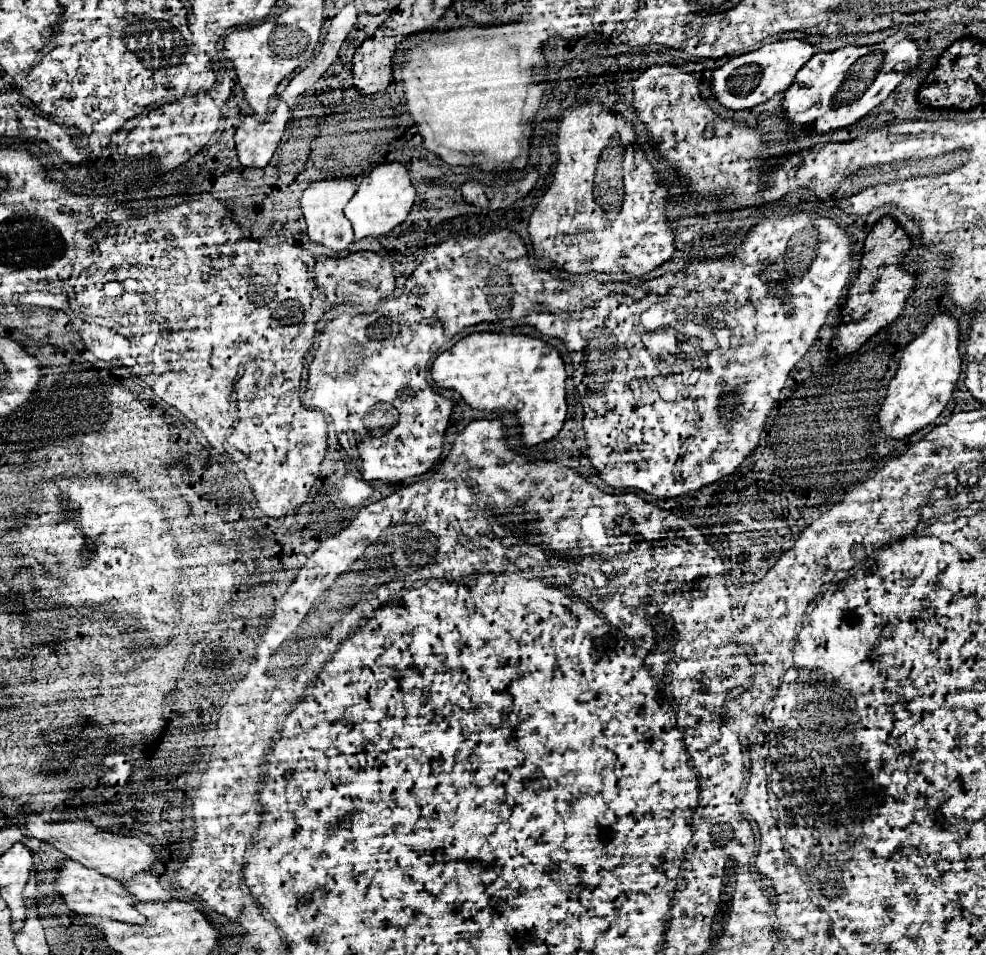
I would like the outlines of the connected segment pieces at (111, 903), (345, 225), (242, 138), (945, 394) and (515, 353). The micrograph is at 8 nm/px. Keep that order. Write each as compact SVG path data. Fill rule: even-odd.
M59 859L59 875L55 879L55 891L71 913L109 917L109 919L133 923L133 925L145 923L145 917L131 905L135 897L119 881L111 877L103 877L101 873L95 873L93 869L87 869L81 863L75 863L71 859Z
M329 179L329 181L317 181L307 191L303 191L301 197L301 209L307 221L307 235L313 243L325 245L333 249L335 253L345 251L349 243L353 243L353 229L347 217L343 215L343 207L349 203L349 199L355 195L355 185L349 179Z
M279 103L279 107L265 123L257 123L255 117L243 117L241 127L235 133L235 149L239 163L249 169L267 167L279 141L289 123L289 107Z
M941 313L905 347L899 369L887 385L887 397L881 401L881 409L877 413L877 425L883 439L907 439L933 423L951 399L959 373L959 323L949 313Z
M505 333L467 335L435 359L431 377L439 387L457 391L473 409L515 413L525 447L551 441L561 431L567 415L565 363L555 347L535 337Z

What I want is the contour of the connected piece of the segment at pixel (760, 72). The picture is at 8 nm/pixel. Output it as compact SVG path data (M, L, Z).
M787 39L787 41L773 41L765 43L763 47L733 57L725 65L713 71L711 75L711 95L727 109L731 111L743 111L753 109L755 105L771 99L777 93L783 93L791 81L795 79L801 65L805 65L815 55L815 45L809 45L799 39Z

